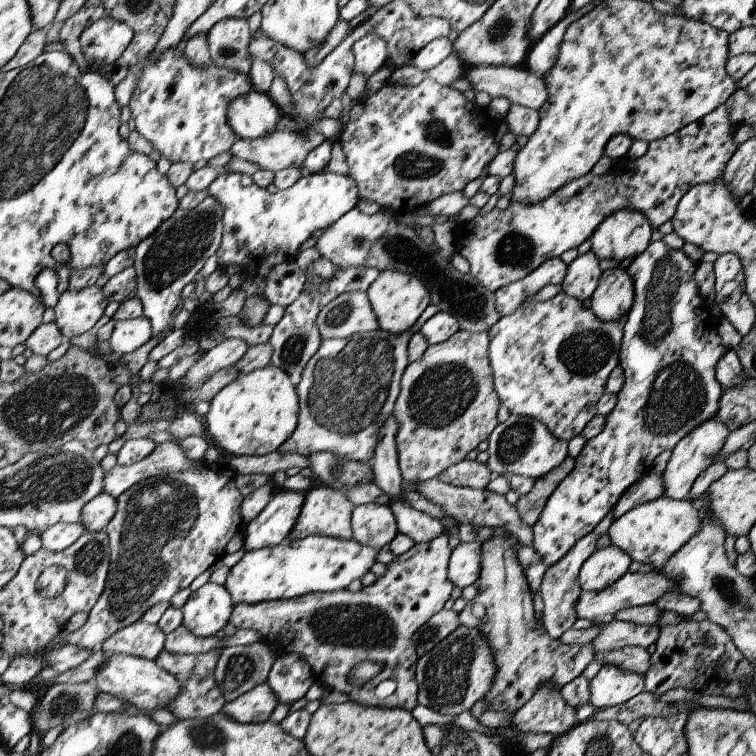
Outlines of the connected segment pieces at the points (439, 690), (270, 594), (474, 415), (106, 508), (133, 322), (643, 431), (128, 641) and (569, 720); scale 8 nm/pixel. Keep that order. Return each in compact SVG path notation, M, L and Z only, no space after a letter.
M460 625L417 660L415 677L419 687L418 704L428 706L440 714L460 714L470 710L491 687L497 667L491 648L476 627L471 630Z
M310 535L300 540L246 551L234 565L224 586L232 602L256 604L262 601L298 599L308 593L325 593L347 589L350 582L362 578L377 562L380 550L361 545L353 538L337 539L322 535Z
M460 329L448 340L429 345L421 358L405 368L393 410L399 424L396 435L397 455L404 480L419 483L437 477L445 468L461 461L496 428L496 414L501 402L494 390L488 349L487 332L475 333Z
M106 492L98 495L83 508L81 523L86 531L100 532L105 530L117 511L117 499Z
M142 314L133 319L116 321L109 344L114 354L122 356L138 350L152 336L151 322Z
M663 240L651 241L648 248L639 254L634 260L630 261L625 271L630 278L633 278L633 303L630 307L626 323L623 327L623 337L621 347L619 348L619 365L623 368L625 381L617 392L616 406L612 412L606 417L606 422L602 432L599 432L594 438L587 440L579 456L575 458L573 469L566 475L564 480L558 484L556 490L550 495L546 501L543 511L537 523L532 527L533 530L533 547L542 557L547 567L556 564L582 537L592 533L598 523L613 510L617 500L626 493L631 484L638 482L642 477L649 474L650 458L658 456L664 450L673 450L673 448L686 436L692 434L693 430L700 426L703 422L716 417L720 408L720 401L723 395L723 386L718 382L715 375L716 365L718 361L730 350L729 347L722 344L722 339L718 335L719 319L715 319L712 312L708 308L708 302L700 294L694 273L696 272L696 263L682 250L674 250L668 248Z
M138 620L105 640L101 650L107 654L132 655L154 661L163 651L165 636L158 625Z
M543 685L519 708L512 724L522 732L550 732L554 737L566 734L578 724L577 710L572 708L553 685Z

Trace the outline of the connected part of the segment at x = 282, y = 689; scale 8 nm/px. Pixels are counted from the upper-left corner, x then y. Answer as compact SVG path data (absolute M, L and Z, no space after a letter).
M280 653L270 669L266 684L276 695L279 704L291 705L304 699L310 686L316 681L312 667L301 657L294 653Z

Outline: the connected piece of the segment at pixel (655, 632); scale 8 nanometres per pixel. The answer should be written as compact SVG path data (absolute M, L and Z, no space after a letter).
M613 620L600 628L597 637L591 642L598 662L603 662L603 656L607 652L626 645L647 649L658 640L661 633L658 625L637 625L630 621Z

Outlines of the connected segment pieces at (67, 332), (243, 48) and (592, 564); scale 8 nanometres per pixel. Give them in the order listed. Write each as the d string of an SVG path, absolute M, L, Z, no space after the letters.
M96 285L79 291L64 291L53 308L55 323L64 339L67 341L74 336L80 336L96 326L108 303L109 299L105 296L104 289Z
M220 19L208 32L206 42L213 64L248 75L252 59L248 43L251 37L248 19Z
M616 545L597 549L581 566L578 582L584 592L598 592L620 580L633 560Z

